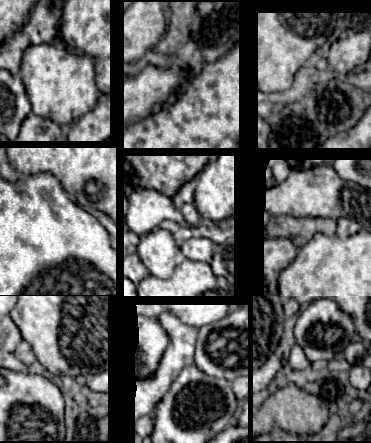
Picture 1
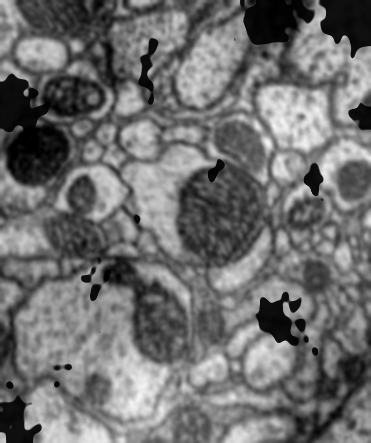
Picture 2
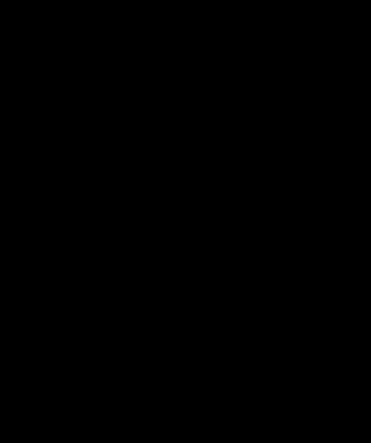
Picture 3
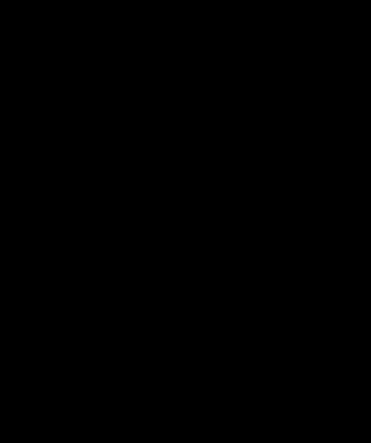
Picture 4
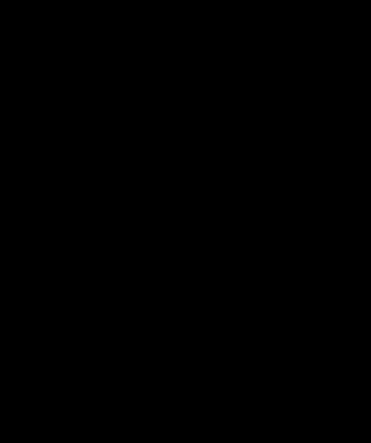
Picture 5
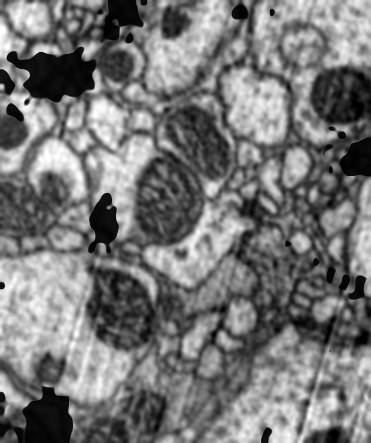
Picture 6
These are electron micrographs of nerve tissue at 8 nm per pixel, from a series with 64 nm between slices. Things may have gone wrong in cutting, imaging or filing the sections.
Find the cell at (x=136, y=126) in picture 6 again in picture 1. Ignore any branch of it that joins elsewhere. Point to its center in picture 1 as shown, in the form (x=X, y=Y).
(x=195, y=249)

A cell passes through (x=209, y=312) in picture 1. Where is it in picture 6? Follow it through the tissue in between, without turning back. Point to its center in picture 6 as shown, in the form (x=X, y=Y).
(x=31, y=19)

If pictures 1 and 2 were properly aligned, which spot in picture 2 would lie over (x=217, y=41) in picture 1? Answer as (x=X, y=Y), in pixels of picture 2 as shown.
(x=357, y=375)

